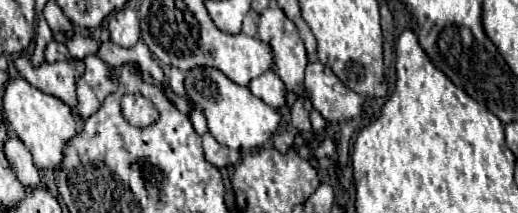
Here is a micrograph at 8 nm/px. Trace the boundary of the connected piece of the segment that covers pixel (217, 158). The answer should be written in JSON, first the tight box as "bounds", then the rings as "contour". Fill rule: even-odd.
{"bounds":[202,133,240,169],"contour":[[[206,133],[206,135],[202,137],[202,141],[204,141],[206,161],[210,161],[212,165],[216,165],[218,169],[220,169],[220,167],[230,167],[230,165],[234,165],[234,163],[238,161],[238,157],[240,157],[238,151],[232,151],[232,149],[228,149],[228,147],[216,143],[216,139],[212,139],[210,133]]]}

